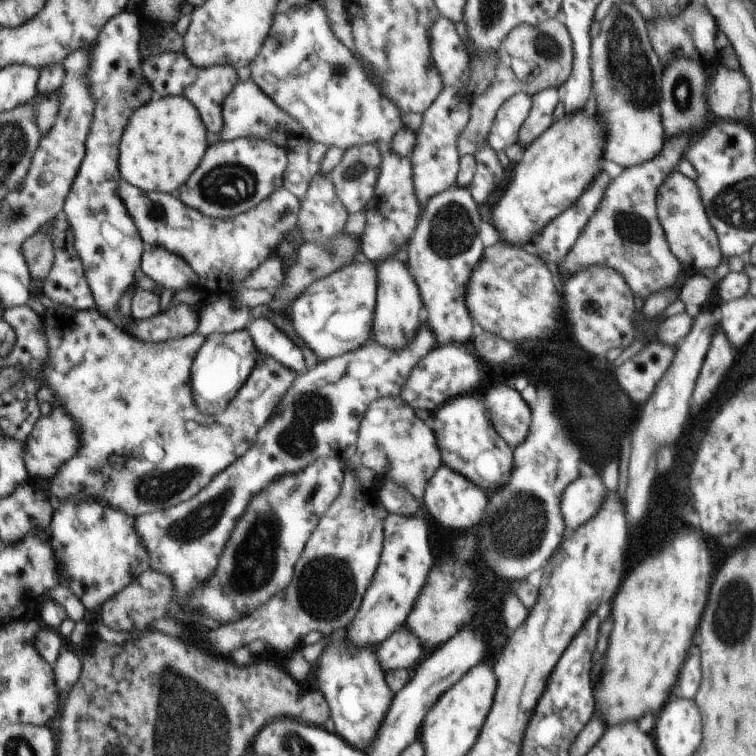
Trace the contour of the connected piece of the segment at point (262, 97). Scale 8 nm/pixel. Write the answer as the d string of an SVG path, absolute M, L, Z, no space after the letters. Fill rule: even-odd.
M240 81L234 86L234 90L224 99L222 114L222 130L218 134L211 134L211 140L214 143L240 138L262 138L288 151L307 151L312 143L302 125L278 108L276 103L264 94L264 91L254 81Z

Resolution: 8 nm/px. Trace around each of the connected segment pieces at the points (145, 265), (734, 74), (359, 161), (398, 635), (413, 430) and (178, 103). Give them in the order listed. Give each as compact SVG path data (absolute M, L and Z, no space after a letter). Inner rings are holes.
M156 246L145 247L140 270L152 282L161 285L160 289L168 288L176 293L201 283L199 276L184 258Z
M720 63L715 68L714 80L712 80L710 90L708 90L708 106L716 114L716 118L729 121L740 120L741 122L750 114L750 86L748 86L746 76L740 70L740 68L729 69Z
M363 144L347 148L342 162L328 177L346 210L360 212L373 199L380 171L380 151L376 145Z
M406 625L401 626L394 634L390 634L376 648L376 656L384 672L412 668L414 664L418 664L422 654L424 654L424 648L420 640L408 630Z
M384 396L369 404L359 424L356 458L361 465L373 470L376 483L379 480L394 481L417 500L422 500L428 481L443 465L433 429L422 422L399 396Z
M182 96L156 97L135 110L119 144L119 170L123 181L149 193L177 194L200 164L209 144L196 107Z

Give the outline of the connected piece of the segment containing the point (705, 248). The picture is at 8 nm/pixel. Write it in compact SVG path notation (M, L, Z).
M674 170L664 178L656 196L657 215L672 254L684 267L689 267L693 274L703 274L706 270L715 269L722 262L720 242L716 230L708 220L708 212L704 210L704 200L700 198L696 182Z

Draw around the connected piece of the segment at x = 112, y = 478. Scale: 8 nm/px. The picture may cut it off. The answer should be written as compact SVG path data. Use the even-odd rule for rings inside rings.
M68 305L47 309L43 320L50 356L44 368L44 384L50 386L54 400L74 420L80 440L76 456L47 480L46 498L52 510L64 506L64 502L102 498L116 510L136 518L186 502L252 448L258 431L276 412L297 377L296 372L274 358L258 355L244 386L220 416L202 414L192 396L192 364L206 336L194 333L158 344L140 342L98 310L78 312Z

